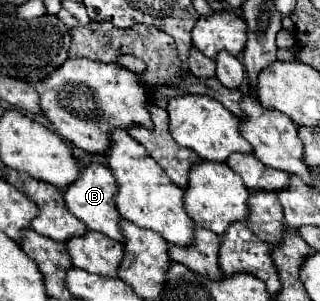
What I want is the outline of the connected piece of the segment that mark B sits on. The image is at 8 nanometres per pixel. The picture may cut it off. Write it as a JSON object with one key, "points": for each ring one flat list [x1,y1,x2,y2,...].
{"points":[[89,164,89,166,81,166,79,180,73,182,71,186,67,186,63,196,65,196,67,208,71,210,71,214,77,216,79,220,83,220,89,230,101,232,101,234,123,244,125,236,123,236,121,226,119,226,121,216,119,216,119,210,115,204,115,194,117,194,115,190,117,190,117,186,115,186,115,176,111,174,111,170,101,166,101,164]]}

